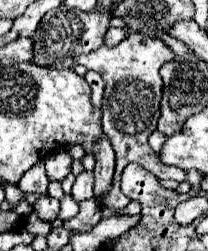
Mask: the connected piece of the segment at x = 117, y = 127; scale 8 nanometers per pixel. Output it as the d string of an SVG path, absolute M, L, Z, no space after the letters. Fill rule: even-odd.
M130 34L112 48L102 46L96 52L76 58L78 64L86 66L88 70L96 70L106 82L106 90L104 90L104 98L102 98L102 132L108 136L108 140L112 142L112 148L116 152L116 174L114 174L110 194L104 200L98 200L104 206L126 208L130 204L130 200L120 190L122 170L130 162L140 164L142 168L152 172L158 180L172 178L176 182L182 182L186 178L186 174L180 168L160 164L160 156L148 144L148 138L156 130L156 124L160 118L160 96L162 96L164 82L162 82L162 76L158 74L158 70L166 62L172 62L174 58L176 58L176 54L162 40L148 38L142 34Z

